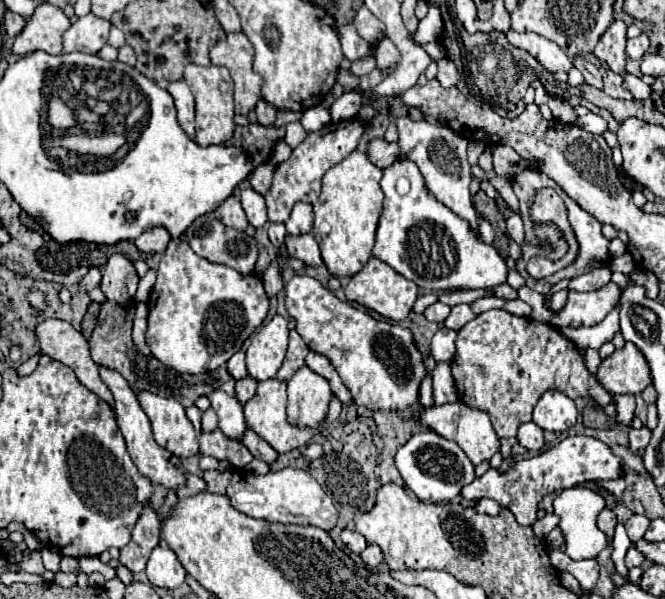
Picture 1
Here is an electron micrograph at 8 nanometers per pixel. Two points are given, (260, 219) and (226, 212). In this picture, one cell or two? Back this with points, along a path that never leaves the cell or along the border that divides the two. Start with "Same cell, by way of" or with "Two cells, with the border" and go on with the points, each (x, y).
Two cells, with the border (237, 194), (240, 199), (242, 208), (246, 213), (246, 218), (248, 219), (249, 225)

